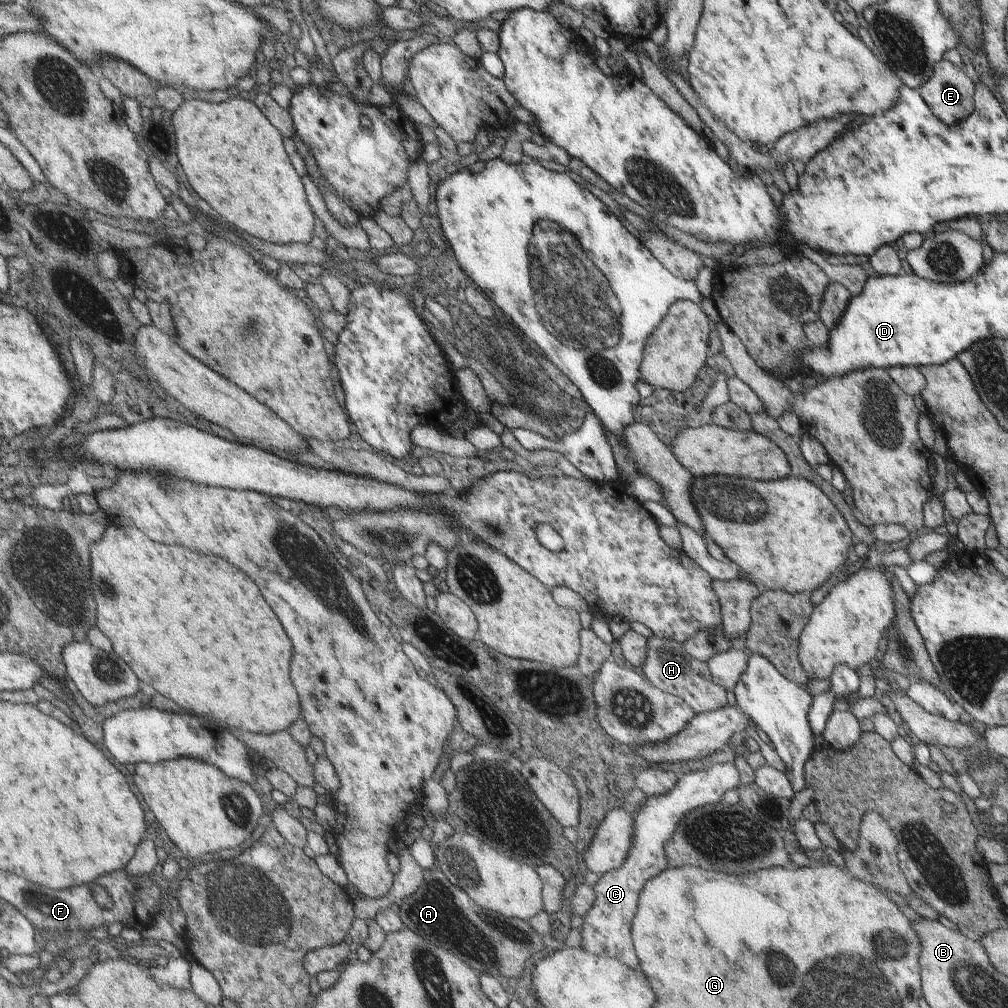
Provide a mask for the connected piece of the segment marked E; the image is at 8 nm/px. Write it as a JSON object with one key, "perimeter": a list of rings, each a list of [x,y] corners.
{"perimeter":[[[944,60],[935,63],[933,75],[917,91],[929,105],[931,112],[939,120],[942,120],[943,124],[960,123],[973,112],[973,82],[961,72],[961,66],[957,68],[957,66]]]}

